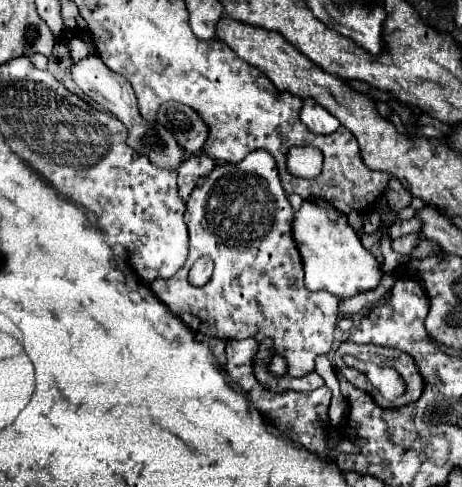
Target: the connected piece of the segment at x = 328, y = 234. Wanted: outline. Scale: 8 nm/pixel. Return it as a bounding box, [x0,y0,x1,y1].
[291,200,383,298]

